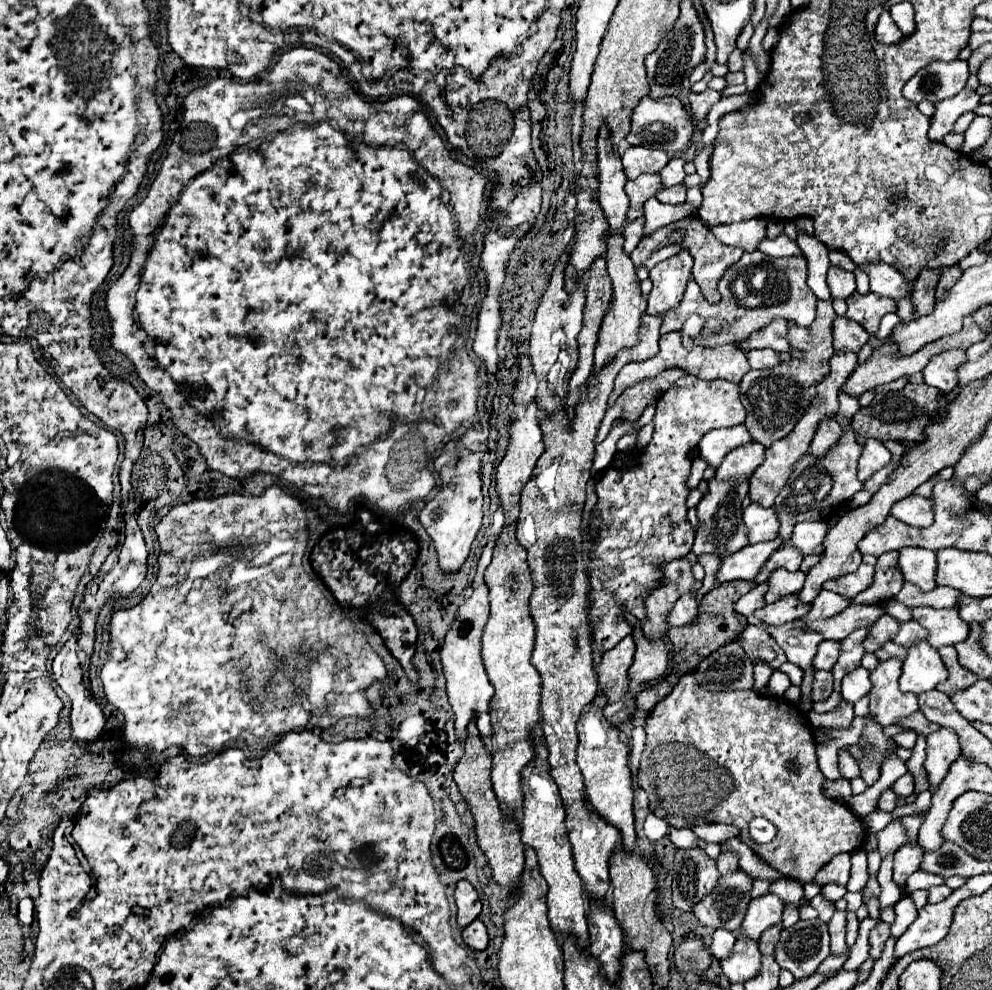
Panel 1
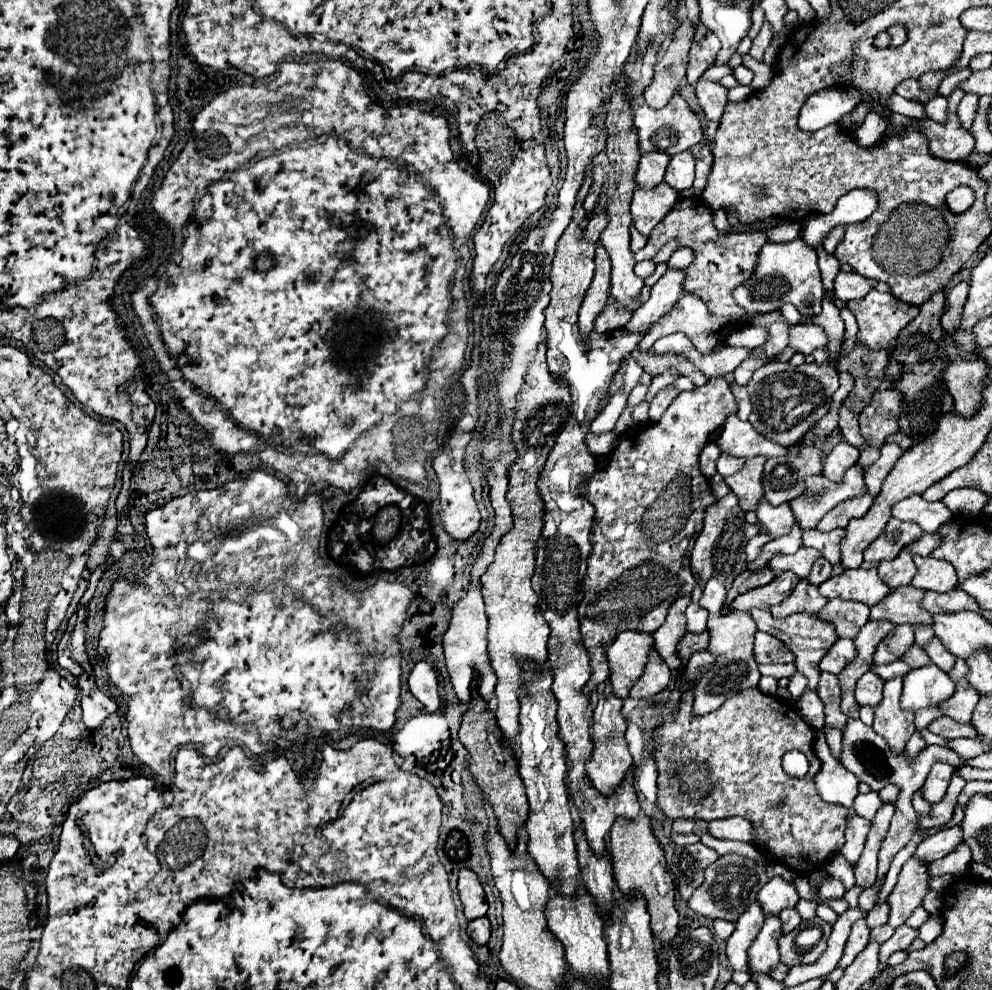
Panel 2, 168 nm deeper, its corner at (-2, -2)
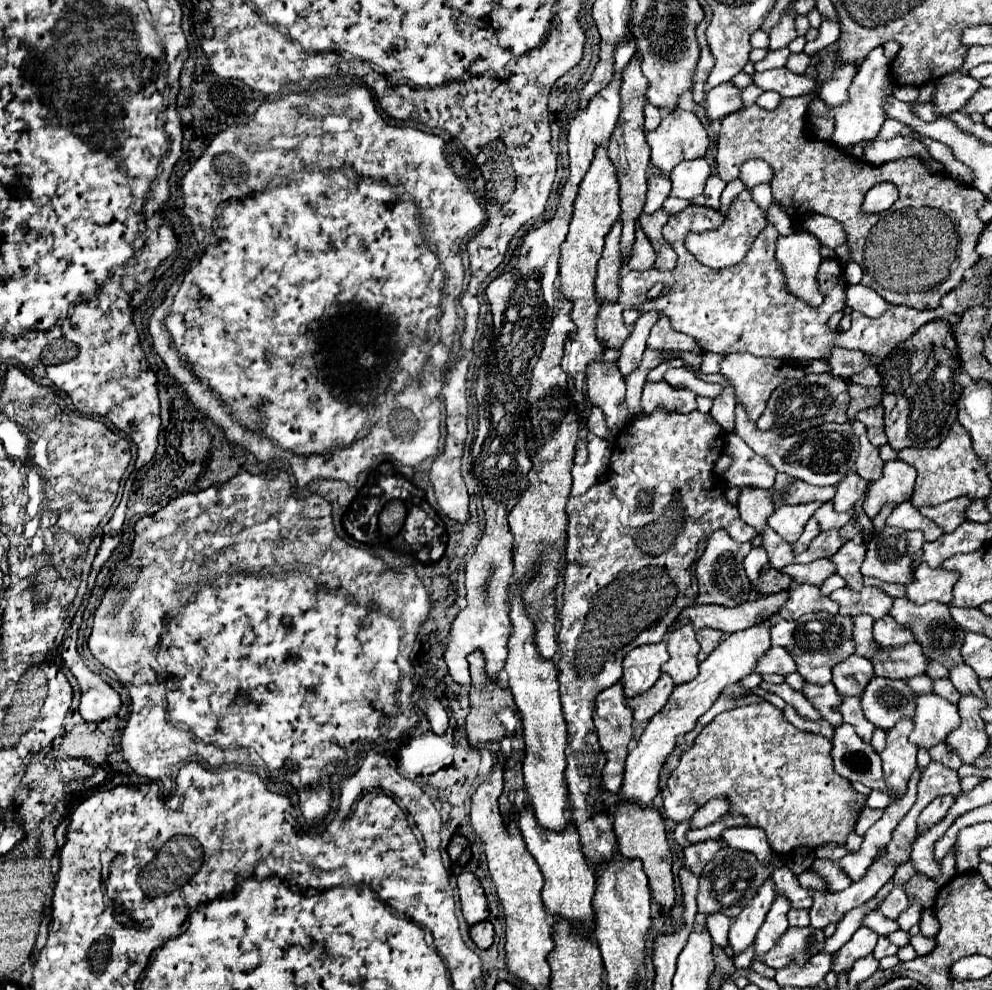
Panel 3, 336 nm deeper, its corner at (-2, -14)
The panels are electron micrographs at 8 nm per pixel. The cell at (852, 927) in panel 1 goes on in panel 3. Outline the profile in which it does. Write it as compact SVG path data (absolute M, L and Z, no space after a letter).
M860 927L852 935L852 939L834 955L832 971L836 971L836 973L850 971L858 959L862 959L862 957L866 957L866 955L870 955L874 951L876 941L878 941L878 935L872 929Z

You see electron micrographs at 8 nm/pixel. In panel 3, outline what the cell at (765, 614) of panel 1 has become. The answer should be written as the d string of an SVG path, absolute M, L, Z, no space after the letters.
M798 585L790 591L788 605L784 605L778 615L786 621L794 621L802 617L804 613L816 613L816 611L826 611L830 615L838 613L836 603L832 603L828 597L820 595L820 589L814 585Z

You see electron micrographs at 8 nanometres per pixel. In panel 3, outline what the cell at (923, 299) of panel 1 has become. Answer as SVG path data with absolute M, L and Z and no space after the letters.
M936 319L926 325L922 325L912 337L902 341L888 357L886 367L878 367L878 373L882 377L882 407L884 407L884 425L886 425L886 437L888 443L902 451L906 447L938 447L944 435L948 435L950 427L956 421L956 403L960 397L960 357L954 343L954 337L950 333L950 323L946 319Z

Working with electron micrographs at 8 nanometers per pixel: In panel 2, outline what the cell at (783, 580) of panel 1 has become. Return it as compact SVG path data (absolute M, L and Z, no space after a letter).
M792 571L780 573L772 583L760 587L760 589L752 589L748 593L738 595L732 603L730 603L730 611L744 611L750 613L750 609L758 607L758 609L770 609L778 603L782 603L792 589L796 587L796 583L800 581L800 577L796 577Z

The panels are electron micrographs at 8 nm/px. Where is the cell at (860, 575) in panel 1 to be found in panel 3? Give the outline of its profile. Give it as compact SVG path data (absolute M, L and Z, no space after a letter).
M842 587L830 593L830 599L840 605L840 615L860 615L866 613L874 619L884 617L892 607L892 597L888 597L878 587L864 587L862 591L852 591Z

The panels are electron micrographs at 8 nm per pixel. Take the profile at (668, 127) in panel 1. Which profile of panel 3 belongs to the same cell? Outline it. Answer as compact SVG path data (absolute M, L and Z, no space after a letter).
M678 107L674 111L670 111L660 121L660 125L656 127L656 131L646 131L646 141L648 141L650 149L652 149L652 155L650 155L652 165L658 167L664 175L670 175L670 171L680 161L704 157L704 153L708 149L708 135L706 135L706 129L702 127L702 123L698 121L698 117L694 113L678 109Z

